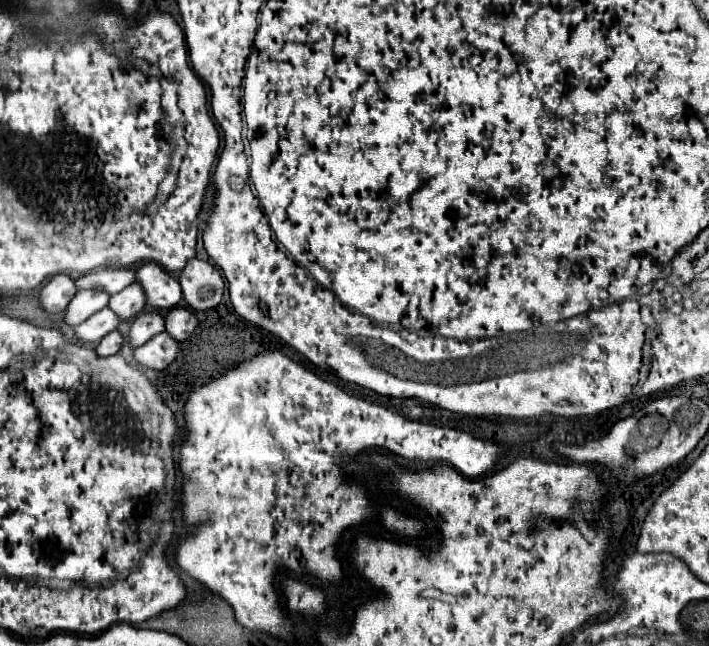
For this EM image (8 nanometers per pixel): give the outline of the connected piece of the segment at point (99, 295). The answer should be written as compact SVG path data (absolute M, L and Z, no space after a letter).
M81 291L81 293L77 293L65 309L65 323L73 325L73 327L83 323L93 313L101 311L107 305L107 301L109 301L109 295L103 291Z

